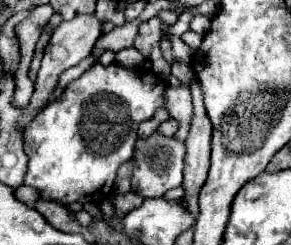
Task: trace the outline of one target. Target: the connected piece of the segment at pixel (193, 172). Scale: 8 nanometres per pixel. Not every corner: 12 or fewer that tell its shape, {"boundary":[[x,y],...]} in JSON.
{"boundary":[[191,80],[193,118],[185,140],[183,200],[199,216],[197,196],[209,172],[211,124],[201,86]]}

